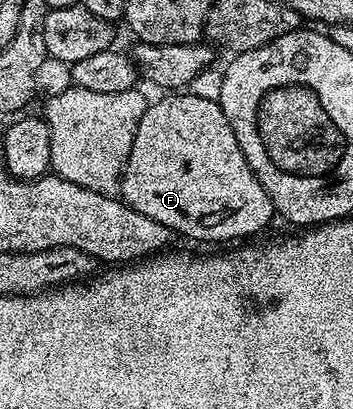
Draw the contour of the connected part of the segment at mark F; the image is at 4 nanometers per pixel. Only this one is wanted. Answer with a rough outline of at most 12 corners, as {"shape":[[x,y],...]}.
{"shape":[[212,96],[147,107],[120,200],[193,241],[275,210]]}

